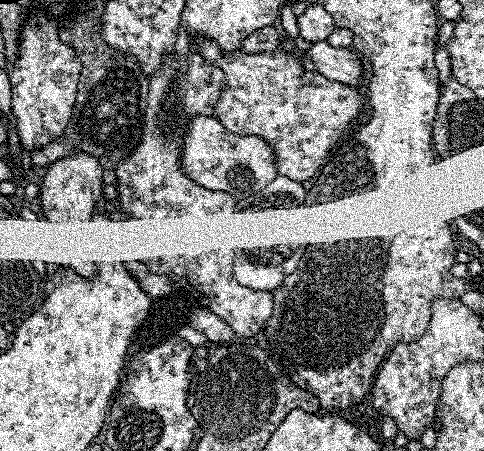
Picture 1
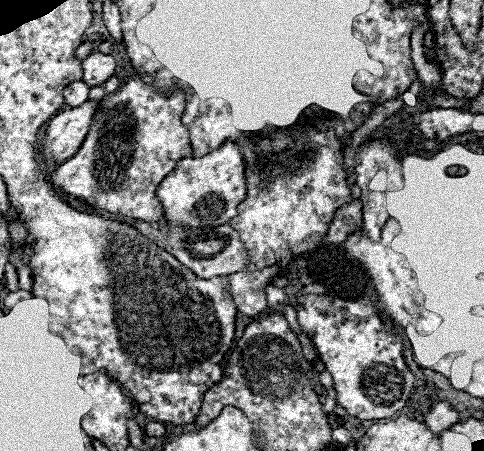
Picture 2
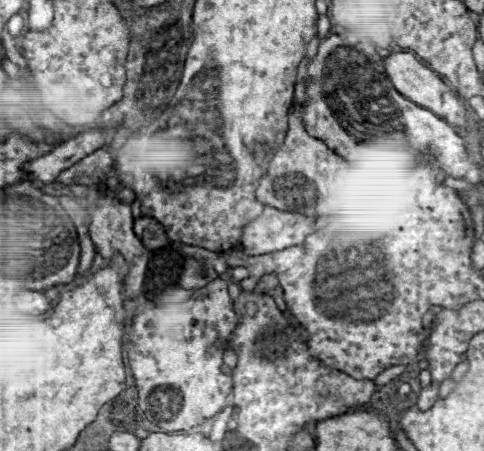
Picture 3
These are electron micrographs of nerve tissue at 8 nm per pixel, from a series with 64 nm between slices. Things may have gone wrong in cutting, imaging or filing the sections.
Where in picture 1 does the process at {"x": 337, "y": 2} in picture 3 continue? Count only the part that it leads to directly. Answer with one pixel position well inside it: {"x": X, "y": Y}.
{"x": 316, "y": 26}

